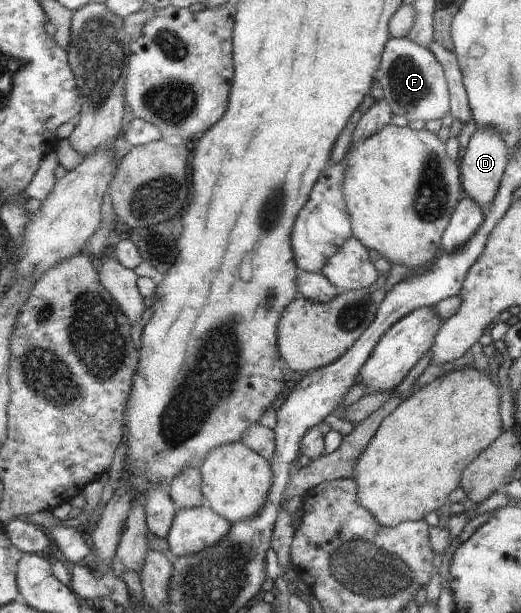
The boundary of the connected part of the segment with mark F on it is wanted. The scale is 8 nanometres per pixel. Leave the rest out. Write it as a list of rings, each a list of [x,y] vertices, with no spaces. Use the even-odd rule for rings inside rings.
[[[392,37],[387,46],[382,66],[377,73],[377,82],[384,86],[385,99],[392,104],[394,114],[396,116],[405,116],[410,122],[422,120],[426,124],[446,118],[448,113],[451,113],[451,88],[447,79],[446,69],[433,50],[408,37]]]

